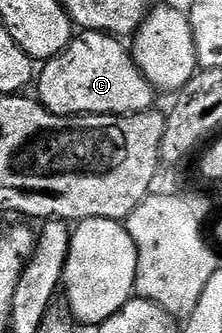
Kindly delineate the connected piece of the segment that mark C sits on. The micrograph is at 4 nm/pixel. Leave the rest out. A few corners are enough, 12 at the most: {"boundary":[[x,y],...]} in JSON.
{"boundary":[[117,36],[39,68],[55,115],[136,115],[154,88]]}

